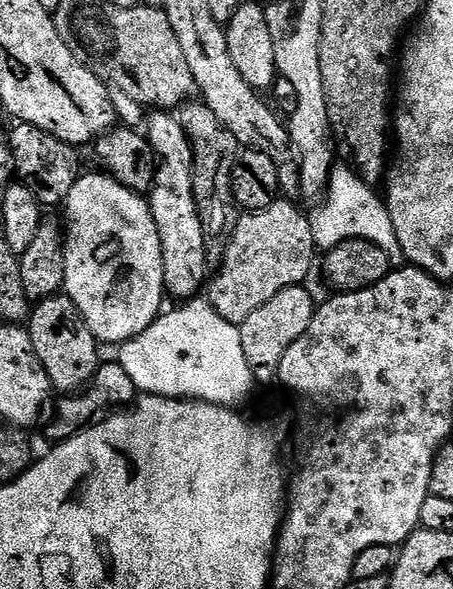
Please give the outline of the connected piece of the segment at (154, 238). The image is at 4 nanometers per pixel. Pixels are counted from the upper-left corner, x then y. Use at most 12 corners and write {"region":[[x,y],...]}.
{"region":[[101,171],[64,205],[65,295],[103,345],[163,311],[150,205]]}

